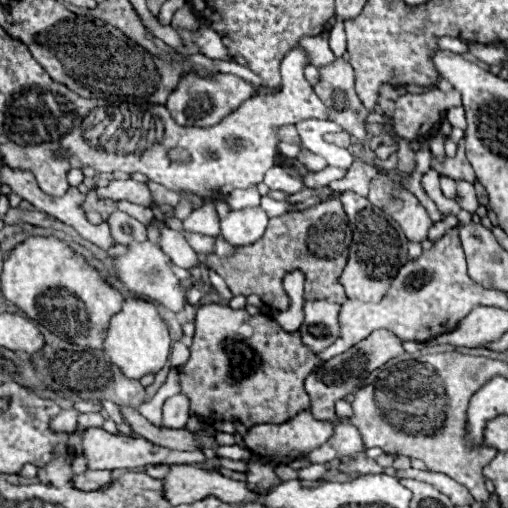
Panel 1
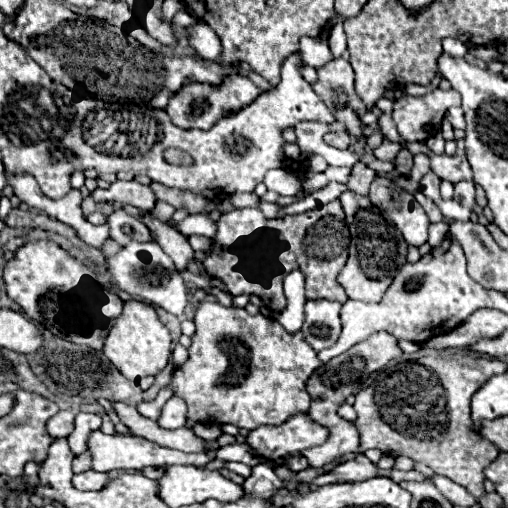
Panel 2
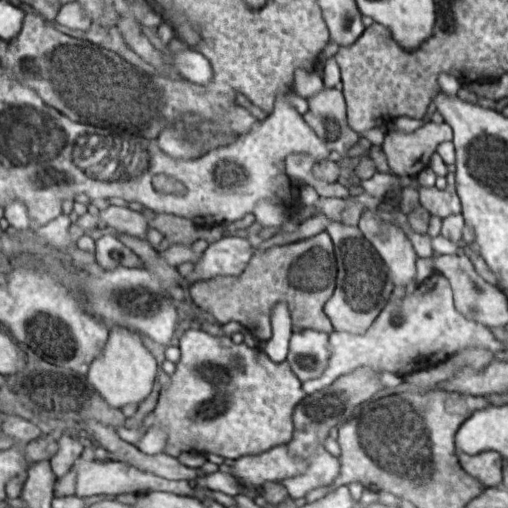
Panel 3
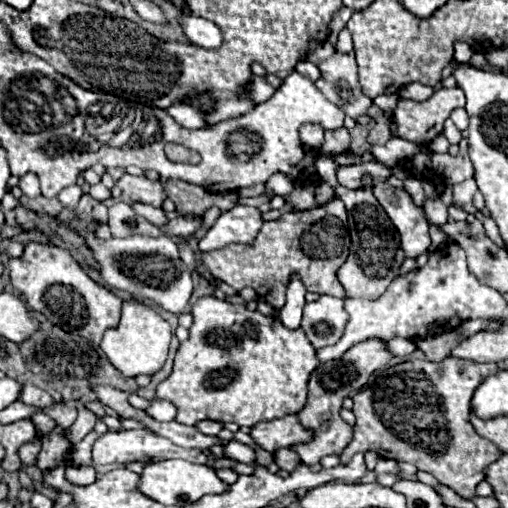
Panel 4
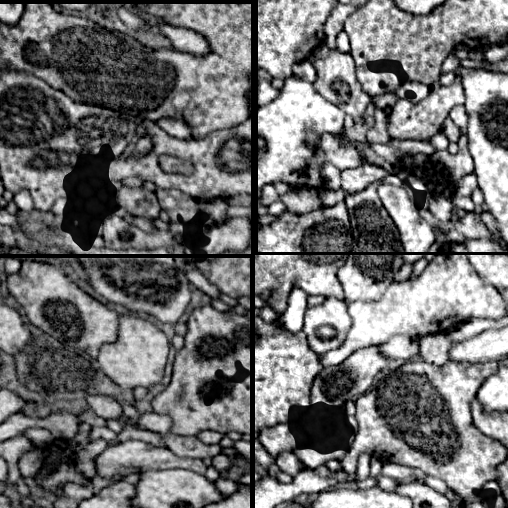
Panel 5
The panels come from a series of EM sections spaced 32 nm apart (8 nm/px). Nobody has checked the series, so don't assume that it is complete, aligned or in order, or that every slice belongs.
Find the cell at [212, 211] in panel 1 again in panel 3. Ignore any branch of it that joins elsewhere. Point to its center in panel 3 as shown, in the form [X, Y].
[176, 255]

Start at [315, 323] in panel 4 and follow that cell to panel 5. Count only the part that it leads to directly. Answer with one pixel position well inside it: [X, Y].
[326, 327]

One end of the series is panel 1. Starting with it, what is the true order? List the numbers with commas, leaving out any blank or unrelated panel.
1, 2, 3, 4, 5

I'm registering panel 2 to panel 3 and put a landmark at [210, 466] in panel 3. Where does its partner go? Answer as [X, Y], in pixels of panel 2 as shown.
[228, 438]

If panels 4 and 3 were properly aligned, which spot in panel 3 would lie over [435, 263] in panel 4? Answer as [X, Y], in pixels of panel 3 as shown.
[421, 297]

